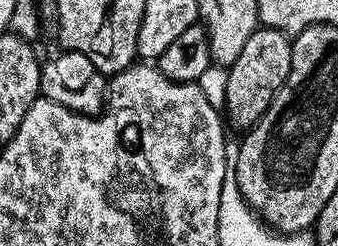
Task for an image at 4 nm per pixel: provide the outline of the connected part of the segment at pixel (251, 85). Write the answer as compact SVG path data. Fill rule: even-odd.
M261 26L251 32L247 44L243 44L243 52L239 52L239 56L235 56L235 60L227 68L229 75L223 114L230 127L238 126L241 132L248 131L249 127L261 119L263 112L267 112L271 100L277 95L277 90L283 88L291 72L292 47L290 35L281 30Z

